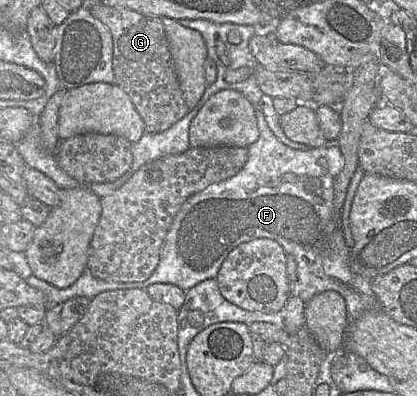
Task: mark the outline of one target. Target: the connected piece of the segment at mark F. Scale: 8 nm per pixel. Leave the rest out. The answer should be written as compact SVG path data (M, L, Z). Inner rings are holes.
M260 109L256 110L255 115L259 137L247 147L248 159L246 164L234 176L213 183L184 201L165 236L160 250L159 262L147 280L131 283L109 282L94 277L90 270L85 268L76 282L65 289L59 289L33 275L25 279L26 282L45 294L48 305L57 305L77 296L92 299L96 295L110 290L146 289L154 283L173 284L184 291L188 291L206 279L216 279L224 260L240 244L258 238L268 238L275 240L282 246L287 255L294 257L297 263L298 279L292 287L291 293L299 296L306 304L319 293L330 290L338 292L345 300L348 324L359 319L367 311L379 309L379 301L371 288L371 281L350 270L351 248L345 243L341 229L341 218L336 218L336 208L334 207L335 178L329 178L327 175L317 177L321 173L335 176L343 169L344 157L337 143L328 143L325 146L308 150L290 148L274 135ZM321 157L327 159L327 167L322 167L319 164Z

